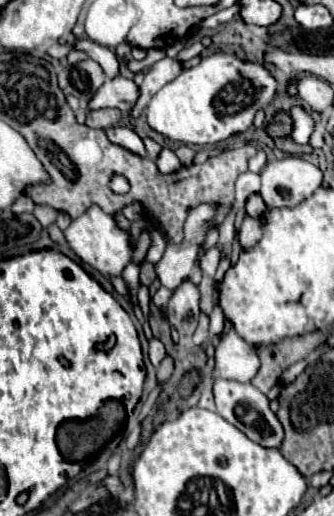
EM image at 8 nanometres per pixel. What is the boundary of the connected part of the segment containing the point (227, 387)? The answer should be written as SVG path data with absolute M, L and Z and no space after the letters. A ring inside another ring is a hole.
M215 378L213 384L213 396L217 404L217 414L223 416L227 422L237 426L243 434L247 434L251 440L265 448L279 448L283 440L283 426L277 420L277 416L269 410L269 400L263 392L259 392L253 384L241 384L225 378Z

